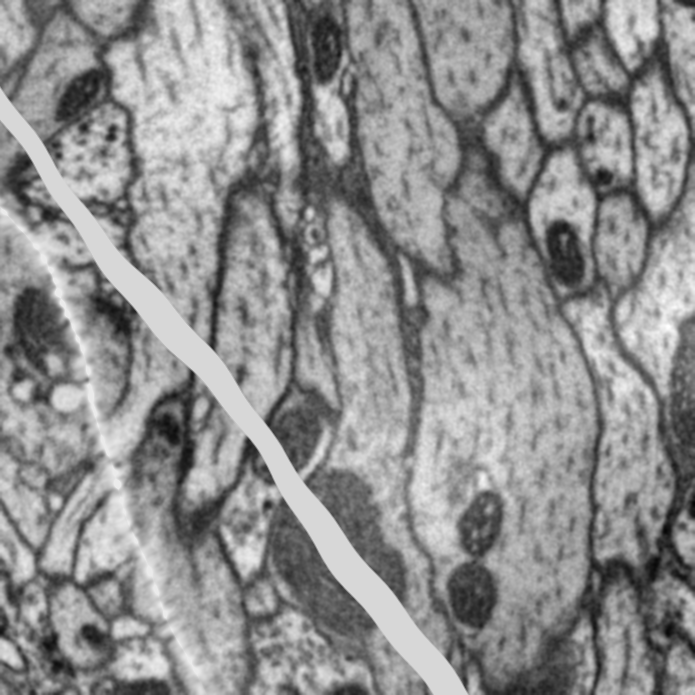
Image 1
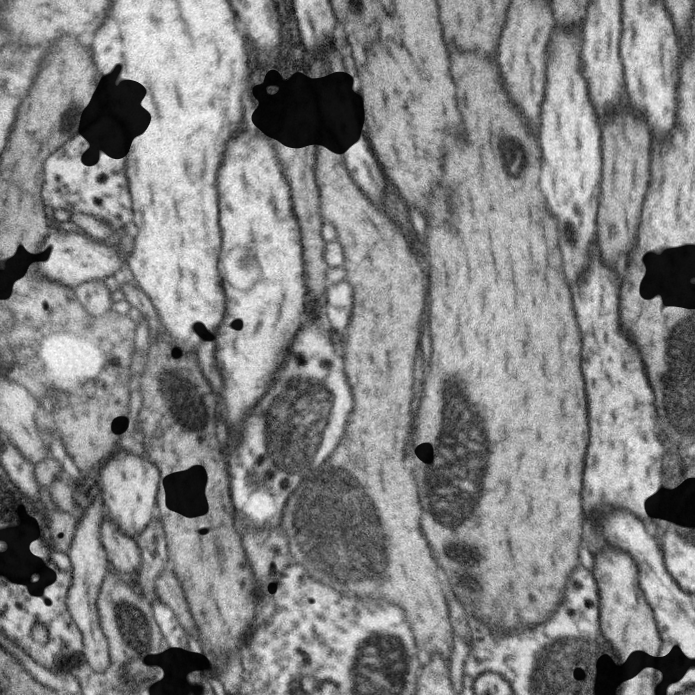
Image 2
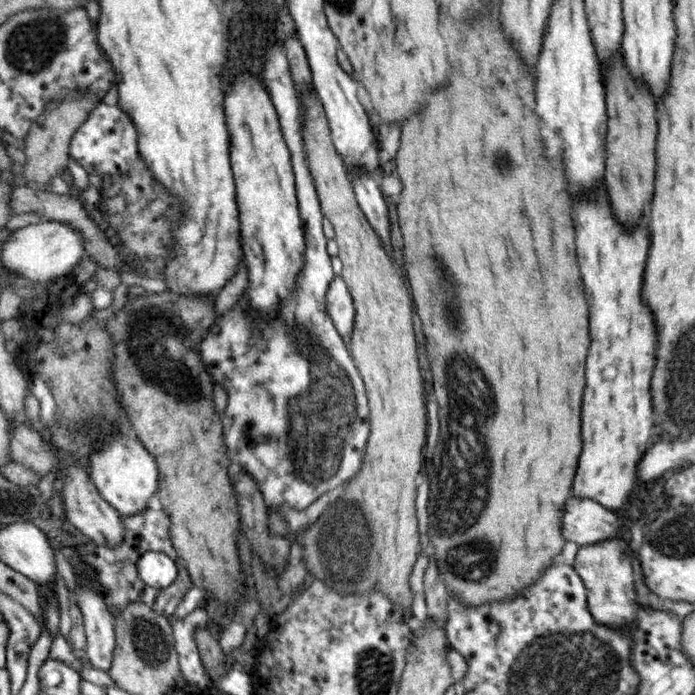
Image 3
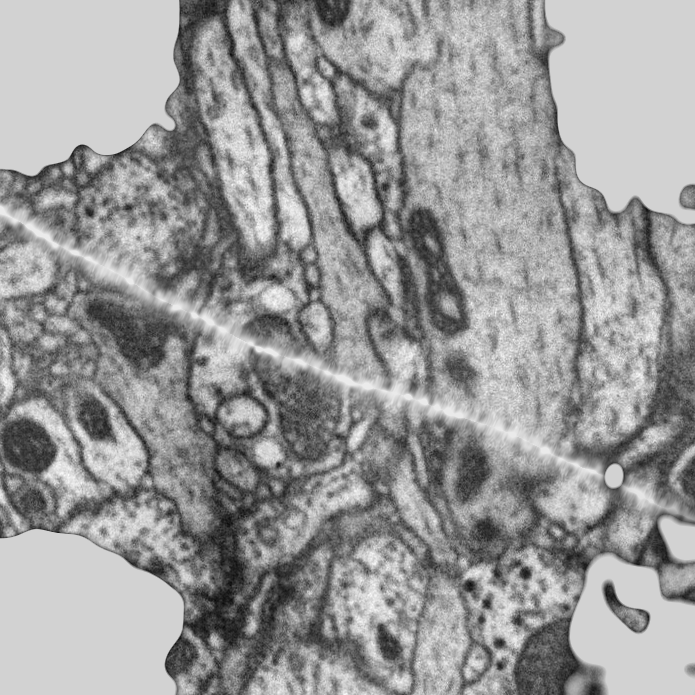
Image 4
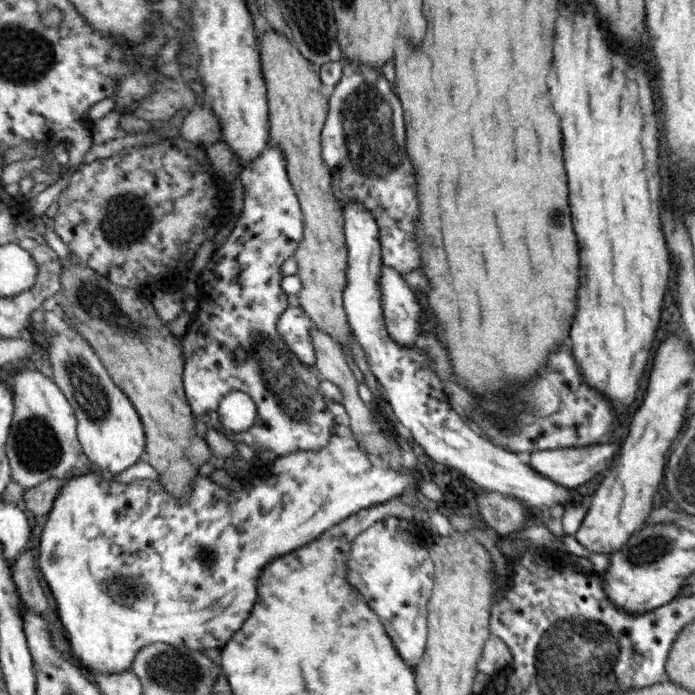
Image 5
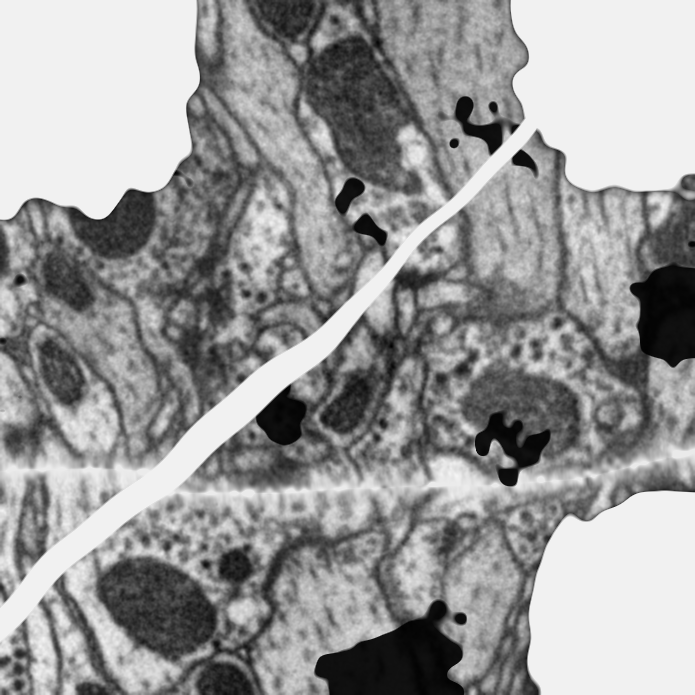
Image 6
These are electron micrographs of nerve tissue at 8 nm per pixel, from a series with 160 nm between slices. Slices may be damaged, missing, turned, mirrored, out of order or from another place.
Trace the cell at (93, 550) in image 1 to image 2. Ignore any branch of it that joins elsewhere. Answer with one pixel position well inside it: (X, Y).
(130, 488)

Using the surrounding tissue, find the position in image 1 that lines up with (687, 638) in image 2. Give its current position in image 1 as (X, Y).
(678, 615)

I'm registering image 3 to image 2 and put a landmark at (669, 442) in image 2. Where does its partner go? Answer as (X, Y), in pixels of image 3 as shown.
(657, 458)

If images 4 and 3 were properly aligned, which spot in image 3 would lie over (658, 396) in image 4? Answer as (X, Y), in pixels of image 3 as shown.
(649, 414)

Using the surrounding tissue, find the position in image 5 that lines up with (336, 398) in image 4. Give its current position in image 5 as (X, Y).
(321, 392)

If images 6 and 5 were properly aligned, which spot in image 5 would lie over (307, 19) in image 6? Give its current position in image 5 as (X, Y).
(338, 42)

